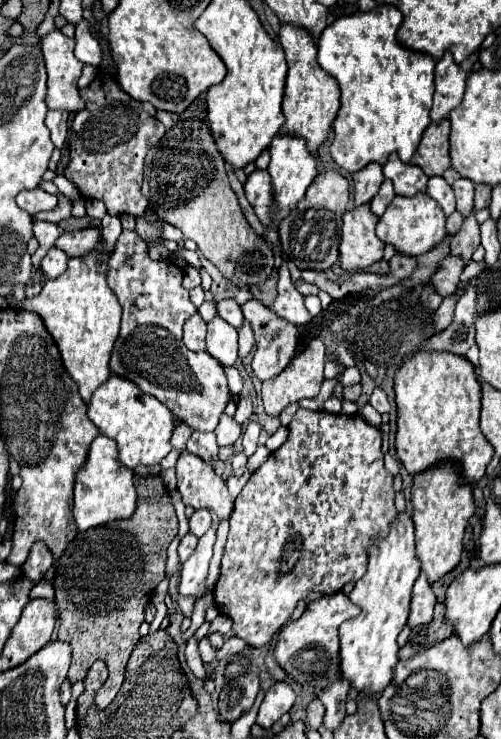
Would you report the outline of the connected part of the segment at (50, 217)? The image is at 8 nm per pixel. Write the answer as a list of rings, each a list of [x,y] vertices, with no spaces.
[[[59,193],[57,197],[59,197],[57,207],[51,209],[51,211],[45,211],[45,213],[35,215],[35,219],[39,219],[39,221],[49,221],[49,223],[59,223],[59,221],[71,217],[71,201],[69,201],[65,195],[61,195],[61,193]]]

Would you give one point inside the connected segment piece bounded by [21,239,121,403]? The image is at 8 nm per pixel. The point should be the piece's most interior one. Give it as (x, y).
(79, 310)

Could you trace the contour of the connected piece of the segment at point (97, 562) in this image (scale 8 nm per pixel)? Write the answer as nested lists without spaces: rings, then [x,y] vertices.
[[[135,475],[133,479],[137,489],[135,515],[131,519],[119,519],[119,523],[93,527],[91,531],[79,531],[57,559],[53,577],[59,611],[57,639],[73,647],[67,679],[83,681],[97,659],[107,663],[109,679],[95,697],[97,707],[107,707],[125,679],[127,659],[141,639],[139,625],[143,623],[143,609],[165,575],[165,551],[177,535],[175,509],[161,477]]]

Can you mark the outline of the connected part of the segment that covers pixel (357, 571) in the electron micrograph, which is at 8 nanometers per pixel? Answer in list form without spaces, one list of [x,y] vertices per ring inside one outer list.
[[[297,409],[289,423],[289,437],[287,441],[273,451],[267,461],[249,477],[245,483],[243,491],[235,499],[235,509],[229,517],[229,537],[223,549],[223,559],[221,559],[221,575],[215,583],[213,597],[215,605],[221,611],[221,615],[227,615],[233,621],[233,633],[235,637],[243,639],[251,647],[263,647],[271,643],[273,635],[279,631],[279,627],[291,617],[293,609],[301,599],[311,595],[313,591],[319,591],[323,595],[331,595],[341,591],[347,583],[355,583],[365,575],[367,569],[367,545],[371,535],[375,533],[385,533],[389,531],[391,519],[397,515],[395,509],[395,489],[393,489],[393,475],[385,471],[383,467],[383,451],[381,451],[381,433],[377,427],[369,425],[361,415],[335,415],[327,411],[307,411],[307,409]]]

